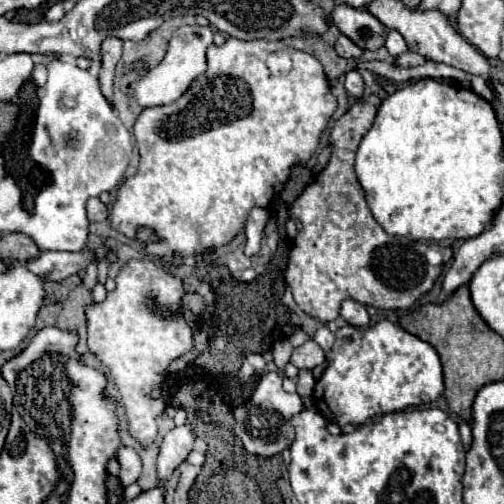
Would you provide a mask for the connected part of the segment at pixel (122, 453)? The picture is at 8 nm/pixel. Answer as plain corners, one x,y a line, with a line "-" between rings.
120,447
116,453
116,459
120,463
120,483
126,487
134,483
142,473
142,459
134,447

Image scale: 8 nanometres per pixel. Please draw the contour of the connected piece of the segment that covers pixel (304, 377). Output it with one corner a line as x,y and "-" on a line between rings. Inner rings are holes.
302,369
300,375
298,375
298,387
296,387
298,395
310,397
310,395
312,395
312,389
314,389
314,383
316,383
316,381
312,379
312,373
306,371
306,369

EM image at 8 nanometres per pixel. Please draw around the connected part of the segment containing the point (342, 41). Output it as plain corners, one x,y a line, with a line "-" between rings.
340,35
338,37
338,41
336,41
336,45
334,45
334,49
336,49
336,53
340,55
340,57
346,57
346,59
356,59
356,57
360,57
364,51
358,47
358,45
354,45
346,35

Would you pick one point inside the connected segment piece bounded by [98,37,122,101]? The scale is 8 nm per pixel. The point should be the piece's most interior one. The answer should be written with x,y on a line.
111,48

